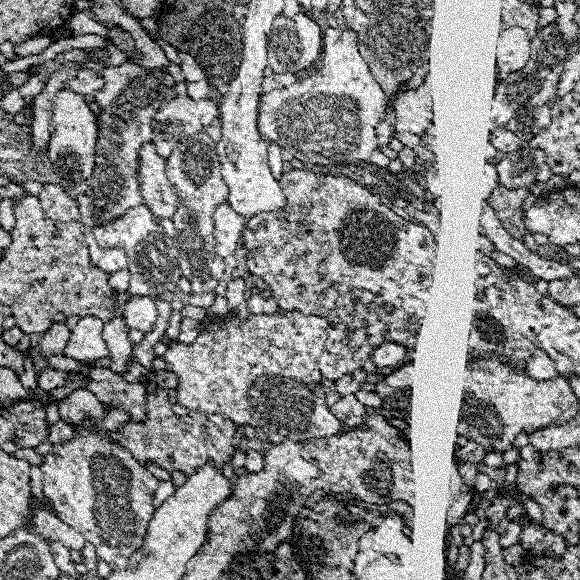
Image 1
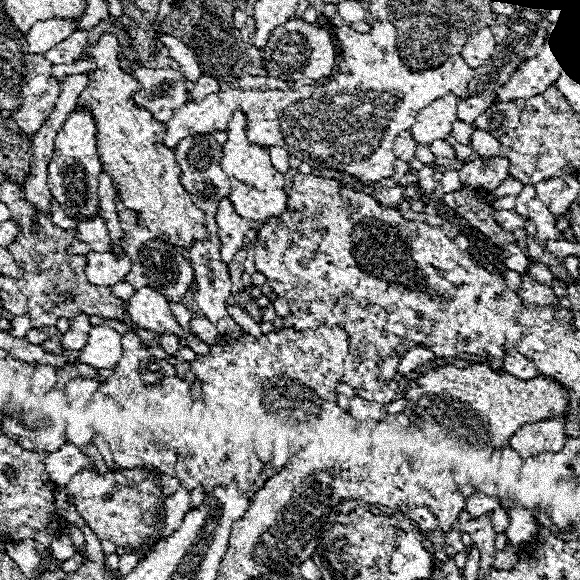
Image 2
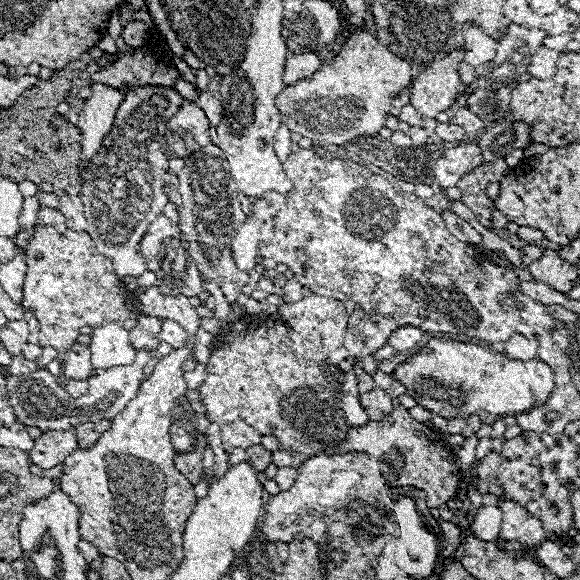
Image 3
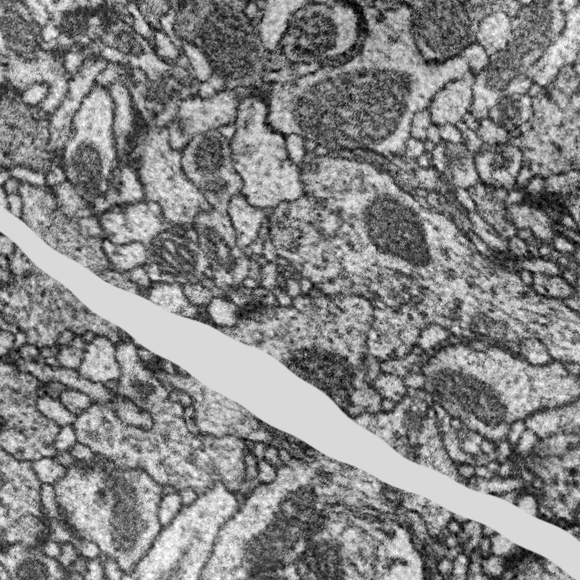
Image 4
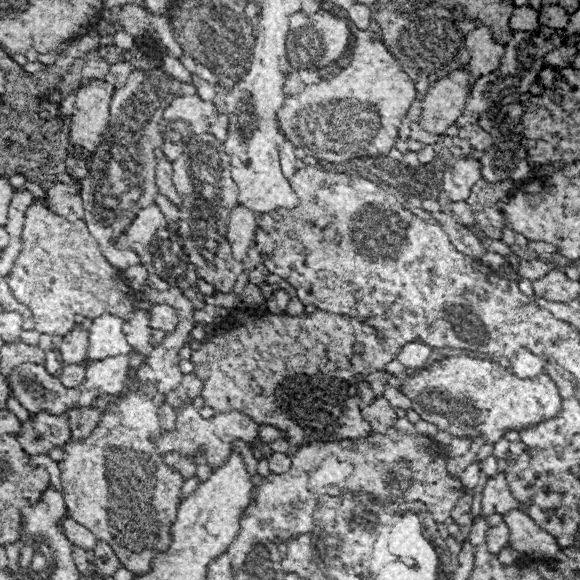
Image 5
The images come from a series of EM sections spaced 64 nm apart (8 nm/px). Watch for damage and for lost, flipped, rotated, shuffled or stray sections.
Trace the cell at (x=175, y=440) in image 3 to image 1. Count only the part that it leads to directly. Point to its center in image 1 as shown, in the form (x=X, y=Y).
(x=109, y=388)

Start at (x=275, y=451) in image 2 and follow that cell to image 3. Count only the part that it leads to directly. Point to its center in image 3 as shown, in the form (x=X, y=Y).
(x=287, y=477)

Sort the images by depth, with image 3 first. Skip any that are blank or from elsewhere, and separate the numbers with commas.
3, 5, 1, 4, 2

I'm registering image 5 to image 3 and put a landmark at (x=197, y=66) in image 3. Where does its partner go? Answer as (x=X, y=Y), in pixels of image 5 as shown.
(x=203, y=79)

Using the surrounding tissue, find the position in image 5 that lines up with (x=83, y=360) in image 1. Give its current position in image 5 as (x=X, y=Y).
(x=107, y=362)

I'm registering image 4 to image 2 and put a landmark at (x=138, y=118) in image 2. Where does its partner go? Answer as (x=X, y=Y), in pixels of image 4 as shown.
(x=150, y=114)

